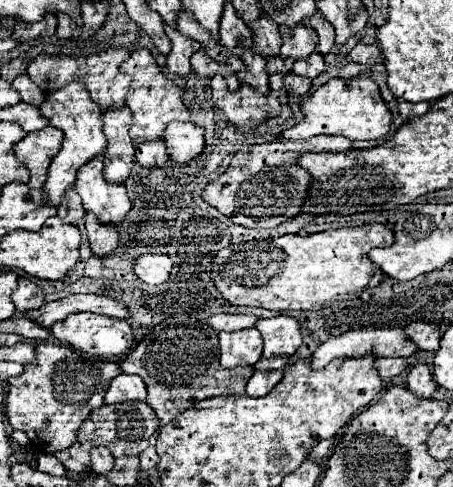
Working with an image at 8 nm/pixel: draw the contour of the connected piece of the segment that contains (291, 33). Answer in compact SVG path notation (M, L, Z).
M301 23L301 27L279 27L281 29L281 35L283 35L283 45L281 45L281 51L279 55L283 59L293 59L293 61L299 61L299 59L305 59L309 57L311 51L315 51L317 47L317 33Z

